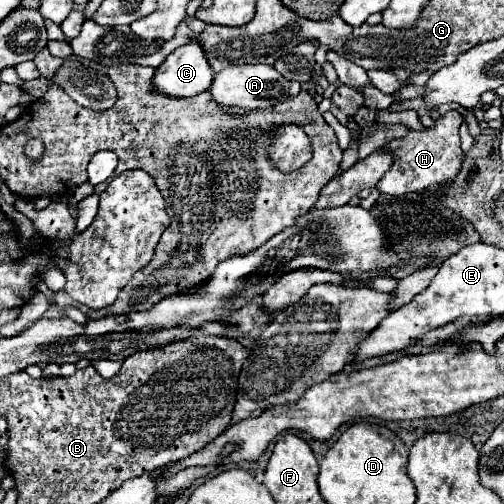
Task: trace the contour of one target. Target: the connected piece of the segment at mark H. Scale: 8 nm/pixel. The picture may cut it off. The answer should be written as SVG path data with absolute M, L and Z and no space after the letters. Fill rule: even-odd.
M448 111L430 129L410 131L406 137L388 143L388 149L394 149L396 159L394 165L378 183L382 193L402 195L410 191L424 191L438 183L454 179L458 169L462 167L462 149L460 149L460 135L458 135L460 123L462 123L462 115L458 111Z

